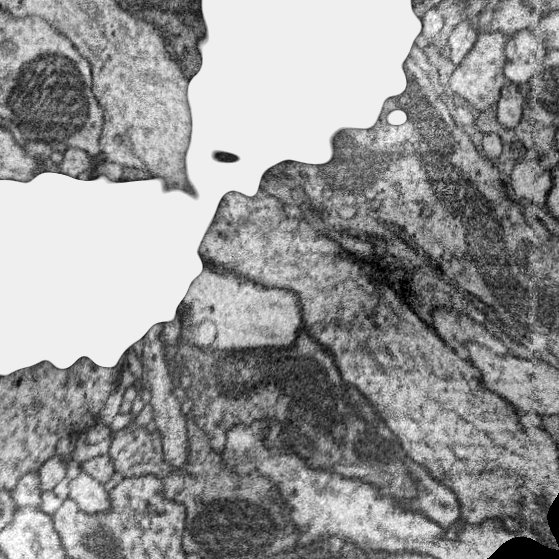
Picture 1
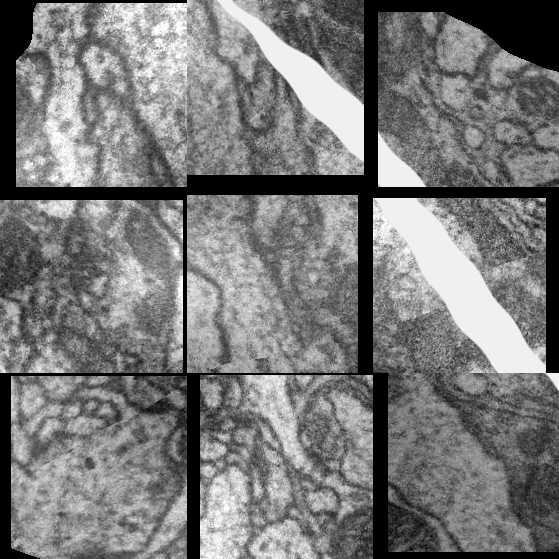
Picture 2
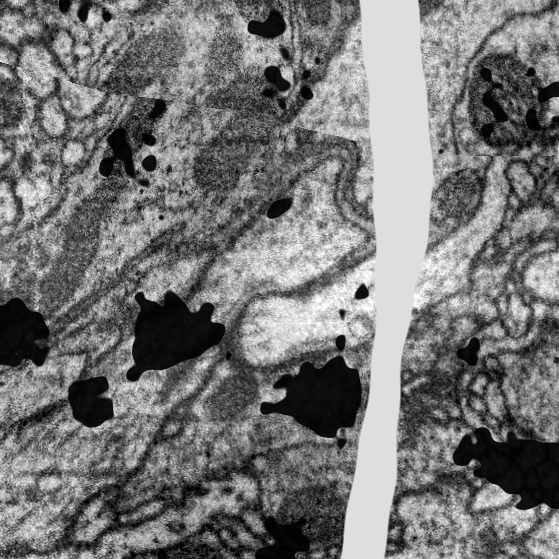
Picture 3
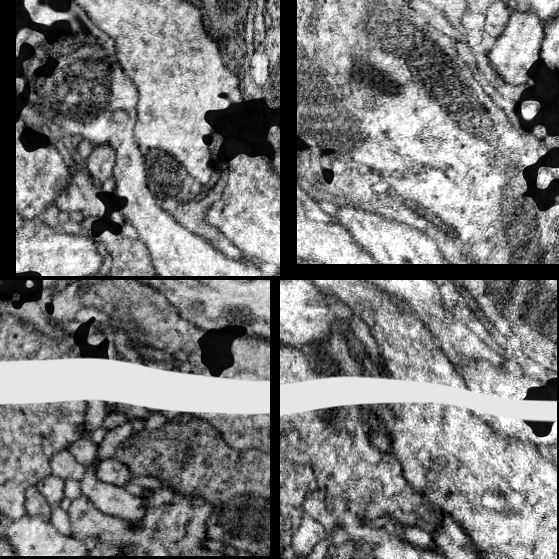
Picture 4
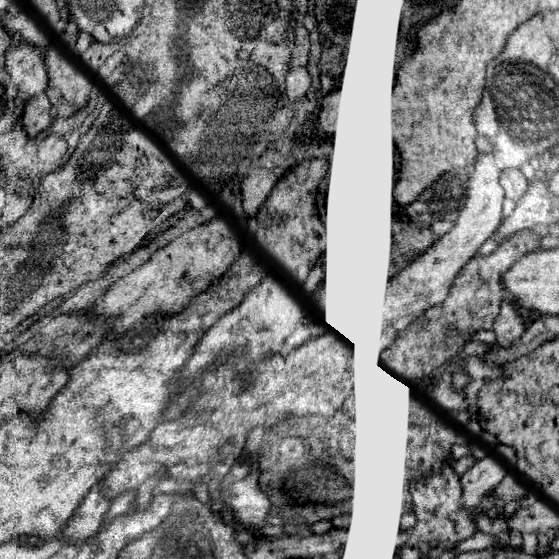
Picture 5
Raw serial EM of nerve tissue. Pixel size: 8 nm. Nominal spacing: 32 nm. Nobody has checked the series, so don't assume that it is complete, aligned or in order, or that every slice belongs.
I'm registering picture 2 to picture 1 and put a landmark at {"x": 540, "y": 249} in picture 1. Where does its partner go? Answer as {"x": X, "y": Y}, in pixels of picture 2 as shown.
{"x": 407, "y": 63}

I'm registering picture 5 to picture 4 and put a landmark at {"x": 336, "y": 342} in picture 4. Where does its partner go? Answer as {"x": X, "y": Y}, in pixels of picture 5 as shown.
{"x": 246, "y": 349}

